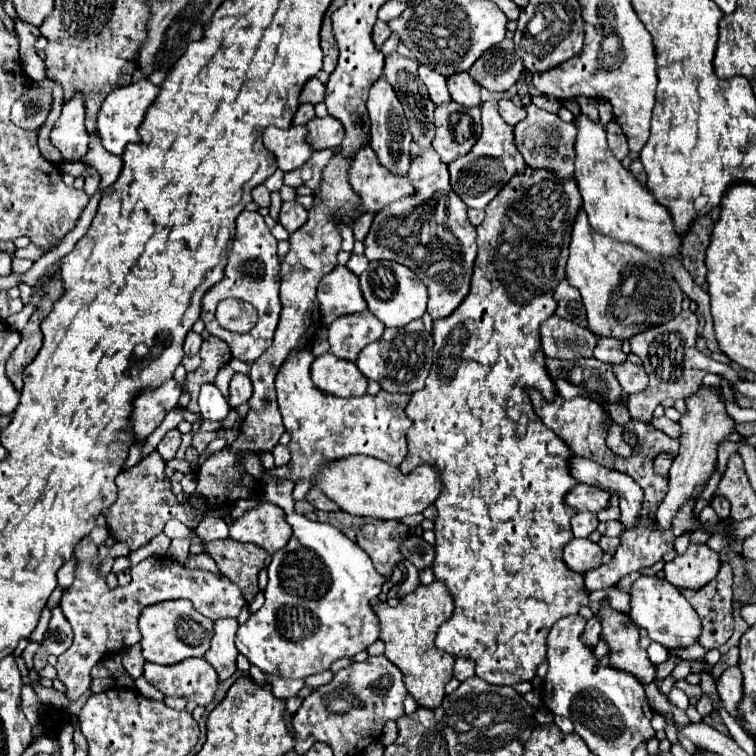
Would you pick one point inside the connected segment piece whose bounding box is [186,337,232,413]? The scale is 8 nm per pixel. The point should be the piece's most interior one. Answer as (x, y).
(214, 352)

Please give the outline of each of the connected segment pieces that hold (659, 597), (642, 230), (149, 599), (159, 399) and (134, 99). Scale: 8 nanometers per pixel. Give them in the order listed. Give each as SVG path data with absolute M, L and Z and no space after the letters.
M644 575L632 585L630 597L632 597L630 617L638 627L648 631L648 637L652 641L664 645L666 649L684 649L698 643L702 619L698 617L698 613L694 613L694 609L680 595L680 591L674 585L670 585L666 579L658 579L656 575L654 577Z
M586 115L576 117L574 123L578 125L574 177L578 181L578 189L584 199L582 207L592 229L600 235L640 247L646 255L656 257L656 261L678 257L682 243L668 209L664 205L658 205L652 193L644 189L636 181L636 177L628 169L624 169L622 163L610 153L606 145L604 125L590 121Z
M84 537L76 551L78 559L78 571L72 587L64 591L60 599L60 607L64 611L64 617L70 621L74 629L74 643L68 651L64 651L58 657L56 671L58 679L68 689L68 699L78 699L88 687L90 687L90 669L106 655L118 653L124 647L130 647L140 641L138 631L138 615L146 605L154 605L168 599L190 599L194 607L208 619L216 621L222 617L238 617L242 605L246 603L240 589L226 577L216 577L208 571L198 569L186 569L174 559L158 559L148 557L140 561L132 569L132 581L129 585L118 586L118 589L108 589L108 585L94 585L100 581L98 573L98 553L96 545L90 541L90 537Z
M174 379L164 383L158 389L150 389L146 393L140 393L134 401L134 413L132 413L132 429L136 435L136 441L146 439L166 417L168 411L172 411L178 405L180 387Z
M144 77L138 83L118 87L114 93L110 93L110 97L106 97L106 101L102 103L102 107L98 111L98 127L100 127L98 133L102 137L102 145L106 151L110 151L114 155L122 155L122 151L128 143L138 143L138 127L140 127L148 107L158 97L158 93L160 93L160 85L154 85L150 79Z

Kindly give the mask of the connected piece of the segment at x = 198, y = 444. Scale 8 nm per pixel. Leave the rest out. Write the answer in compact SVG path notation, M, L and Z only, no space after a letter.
M198 431L198 433L194 433L192 445L198 449L198 453L204 453L206 447L208 447L208 443L214 441L216 437L218 437L218 431L210 431L210 433L202 433L202 431Z

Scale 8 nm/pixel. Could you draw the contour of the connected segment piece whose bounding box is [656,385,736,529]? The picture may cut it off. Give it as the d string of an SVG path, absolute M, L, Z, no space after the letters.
M710 385L700 387L698 393L692 393L690 397L686 397L684 403L686 403L686 413L682 413L682 417L678 421L682 427L680 451L670 469L670 489L656 511L656 523L660 529L672 529L672 521L674 521L676 513L682 509L682 505L686 501L690 501L696 487L702 483L708 483L708 479L712 477L712 473L716 469L718 445L724 443L728 439L728 435L732 435L736 431L734 429L736 421L728 415L726 403L716 393L714 387L710 387Z

